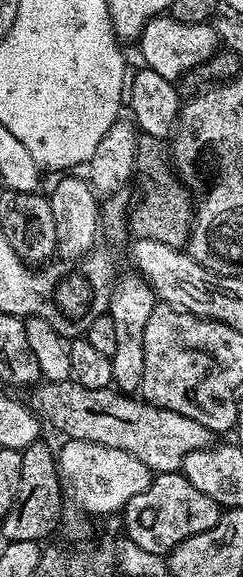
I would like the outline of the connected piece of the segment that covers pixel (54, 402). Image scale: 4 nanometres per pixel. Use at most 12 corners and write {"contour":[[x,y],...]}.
{"contour":[[40,382],[30,406],[67,439],[179,471],[212,428],[118,389]]}

